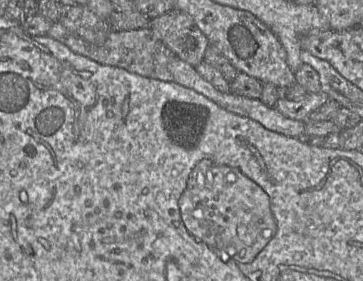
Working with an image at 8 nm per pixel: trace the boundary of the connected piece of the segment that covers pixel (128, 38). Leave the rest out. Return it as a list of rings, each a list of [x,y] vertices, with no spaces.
[[[53,23],[47,36],[65,44],[71,51],[83,55],[103,65],[123,68],[131,73],[161,81],[173,81],[168,63],[176,54],[173,53],[150,27],[128,31],[111,31],[106,42],[95,46],[79,36],[69,32],[61,23]]]

